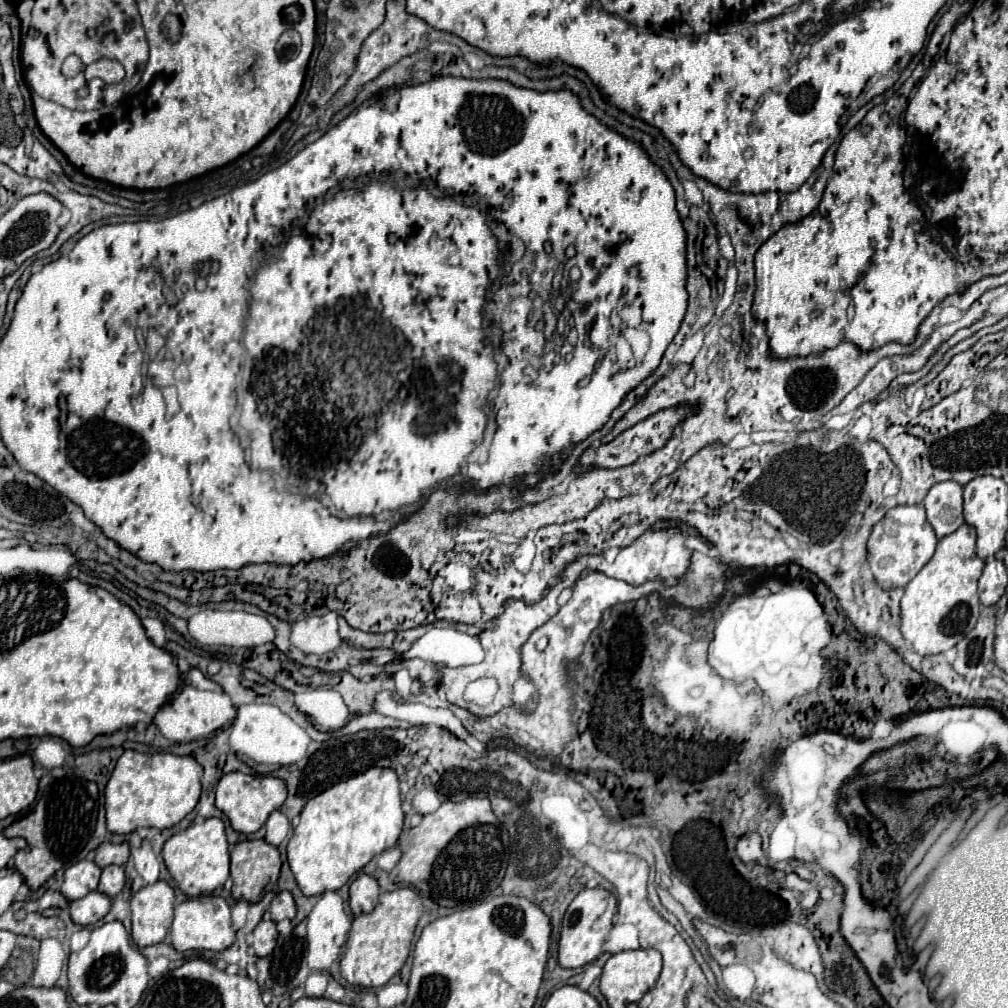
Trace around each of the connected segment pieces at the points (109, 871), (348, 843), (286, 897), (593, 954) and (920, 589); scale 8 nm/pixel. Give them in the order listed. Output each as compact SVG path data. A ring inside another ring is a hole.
M107 866L103 868L101 880L99 880L99 892L107 894L109 898L115 898L125 884L125 872L123 866Z
M369 768L311 798L287 844L291 872L305 896L339 890L375 854L397 844L403 830L399 778L393 768Z
M283 890L283 892L279 892L273 898L273 902L271 902L271 916L273 916L275 922L285 920L285 918L293 920L295 918L295 912L297 912L297 908L295 908L295 900L293 900L291 892Z
M583 888L569 904L559 940L559 964L563 968L579 968L597 960L603 952L603 942L613 928L613 916L617 912L615 896L605 888Z
M963 524L953 534L943 536L933 558L905 586L905 596L901 598L901 632L921 656L953 648L975 628L981 612L977 582L985 564L975 552L975 540L975 528L969 524Z

